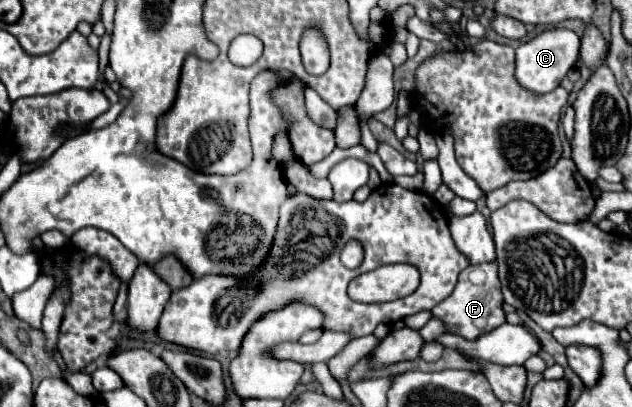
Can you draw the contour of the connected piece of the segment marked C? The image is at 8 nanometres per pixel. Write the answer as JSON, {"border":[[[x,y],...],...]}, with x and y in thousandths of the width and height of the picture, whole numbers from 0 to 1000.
{"border":[[[897,69],[862,74],[853,88],[847,88],[843,98],[837,98],[818,118],[815,192],[834,221],[843,221],[853,231],[872,226],[888,206],[894,182],[907,167],[907,157],[913,152],[913,138],[916,138],[916,88],[907,74],[897,74]]]}

